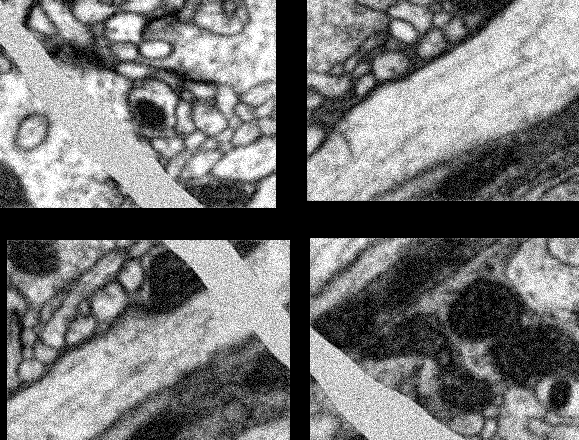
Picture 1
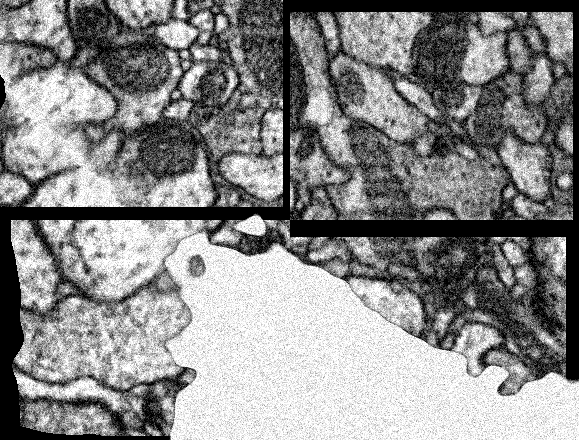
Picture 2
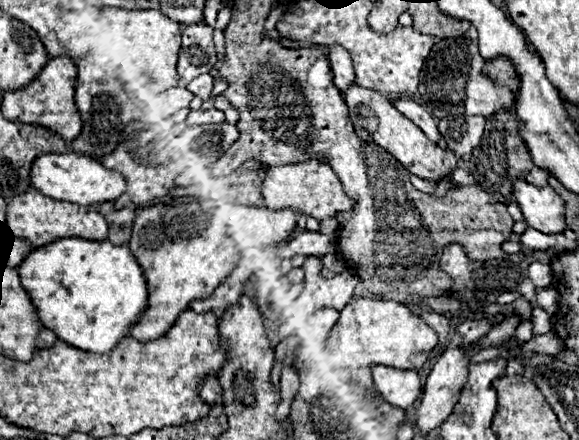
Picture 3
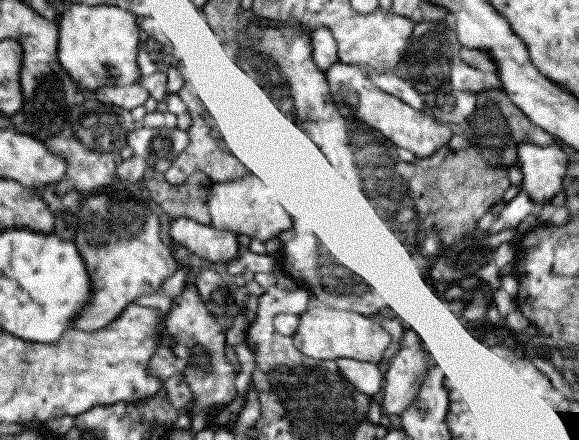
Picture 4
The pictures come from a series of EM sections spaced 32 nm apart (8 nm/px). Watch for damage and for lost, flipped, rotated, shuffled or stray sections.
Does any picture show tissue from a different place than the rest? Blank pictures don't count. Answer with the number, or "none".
1

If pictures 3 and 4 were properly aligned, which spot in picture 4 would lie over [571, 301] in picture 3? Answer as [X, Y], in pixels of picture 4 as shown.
[530, 283]

